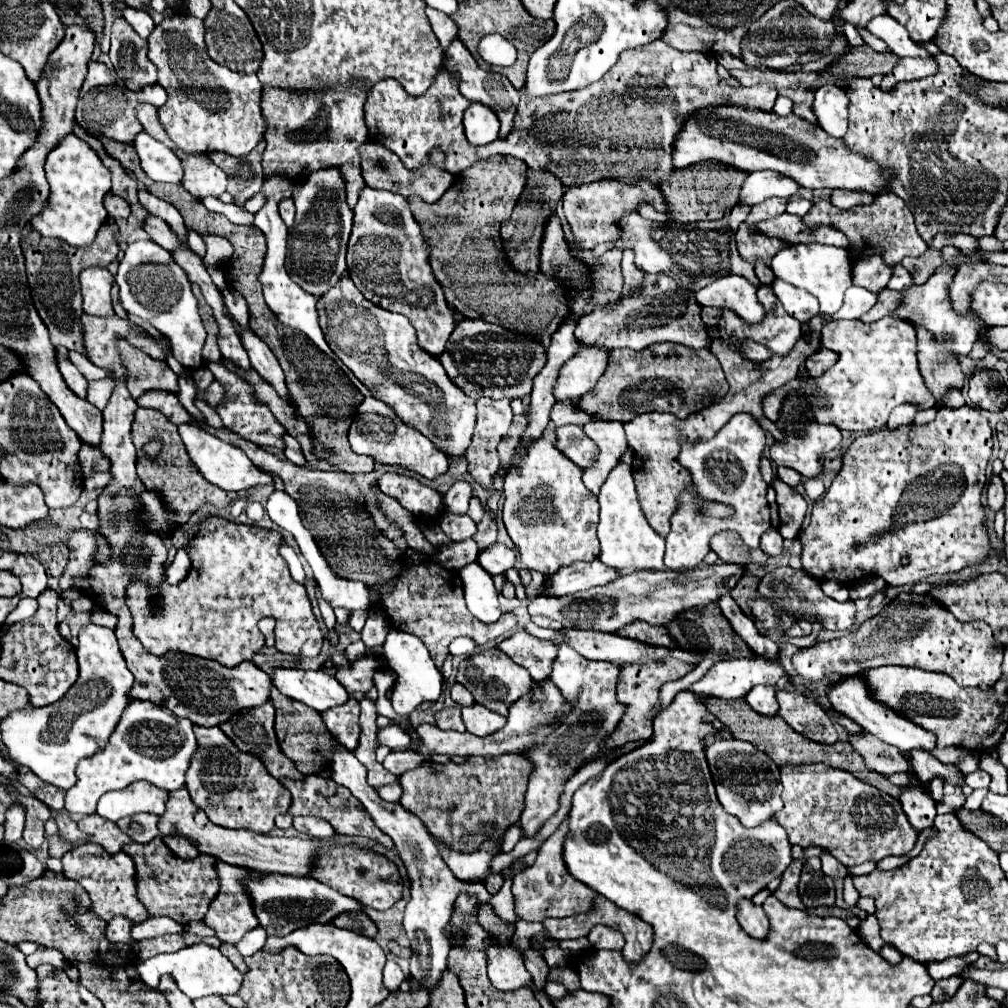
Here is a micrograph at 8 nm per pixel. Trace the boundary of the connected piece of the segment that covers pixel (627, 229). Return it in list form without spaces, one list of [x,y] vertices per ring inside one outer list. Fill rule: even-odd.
[[[734,206],[734,210],[720,220],[696,222],[696,224],[684,224],[684,222],[672,222],[672,220],[660,224],[654,220],[646,220],[638,212],[634,212],[626,216],[626,226],[622,226],[622,238],[618,238],[618,242],[612,242],[608,246],[618,250],[626,250],[626,248],[632,250],[636,256],[634,262],[640,270],[652,272],[652,274],[666,272],[678,282],[678,286],[690,288],[692,292],[698,292],[700,288],[708,286],[710,282],[726,274],[738,274],[760,288],[764,284],[760,282],[752,266],[738,256],[736,242],[734,242],[734,234],[740,222],[748,216],[748,212],[750,208],[746,206]]]

